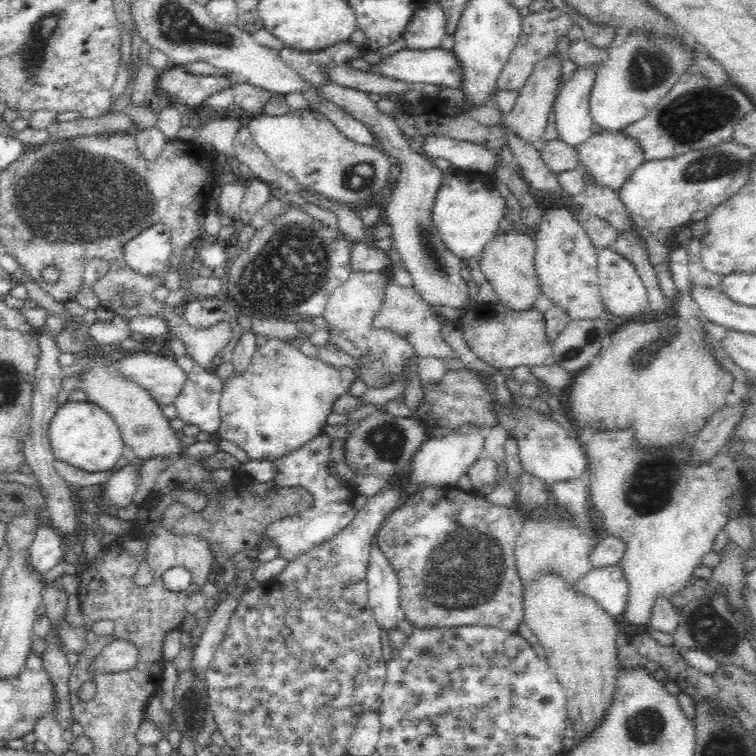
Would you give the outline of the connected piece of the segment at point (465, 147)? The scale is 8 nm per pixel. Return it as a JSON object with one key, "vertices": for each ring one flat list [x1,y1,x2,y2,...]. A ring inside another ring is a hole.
{"vertices":[[426,134,423,141,420,143,420,154,431,159,443,158,450,162,452,169,458,171,464,171,468,173,476,173,481,175,491,175,491,171,494,170,494,151,486,148,484,145,474,144,472,142,460,142,454,138,447,136,436,136]]}

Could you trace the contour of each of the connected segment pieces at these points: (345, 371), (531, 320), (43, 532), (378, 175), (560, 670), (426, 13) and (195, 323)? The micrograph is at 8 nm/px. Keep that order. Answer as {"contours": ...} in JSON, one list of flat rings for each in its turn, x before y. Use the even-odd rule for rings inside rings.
{"contours":[[[269,339,261,348,256,348,250,366,239,375,230,375,223,380,223,388,219,403,221,424,218,436,237,444,249,459,266,459,285,456,300,449,317,435,324,432,326,418,331,414,333,403,338,396,347,394,352,380,358,373,348,367,334,368,323,360,305,356,294,345,283,340]],[[502,303,481,304,455,320,462,339,480,360,497,370,516,366,550,366,557,362,550,341,544,333,543,305,530,310,512,310]],[[40,525,28,550,27,564,42,576,63,558,63,539,52,525]],[[318,108,293,110,280,115,268,115,262,112,250,118,246,126,254,142,266,153,278,170,295,178,302,187,315,190,336,204,347,204,351,209,357,209,358,206,364,206,364,203,372,202,372,198,384,192,389,185,392,158,382,148,374,149,374,146,358,145,344,138,332,121]],[[542,573,532,584,523,587,523,593,523,622,526,622,544,648,545,659,564,690,566,695,564,711,566,721,571,723,575,732,573,737,575,745,593,733,614,700,619,673,616,646,619,628,616,627,616,620,612,615,606,613,592,598,578,595,560,575]],[[428,2,423,8,416,10,403,32,407,48,412,50,438,48,442,38,447,34,445,17,442,7,437,3]],[[224,296,198,298,185,304,182,317,190,326,208,329,216,322,225,320,232,327,231,341,218,354,217,363,230,363,236,343,243,333,242,324,238,324,238,306,232,300,224,300]]]}

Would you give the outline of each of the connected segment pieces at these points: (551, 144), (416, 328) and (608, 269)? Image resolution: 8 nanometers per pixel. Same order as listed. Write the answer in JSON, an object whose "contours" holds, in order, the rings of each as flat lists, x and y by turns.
{"contours":[[[562,139,544,140,538,148,540,156,550,172,559,173,579,168,576,149,562,142]],[[388,280,386,288,384,288,384,296,382,296,382,306,374,314,372,326,375,329,386,329,386,331,392,331,392,333,404,337,419,359,430,356,443,361,448,358,459,359,459,354,442,339,440,323,437,321,436,314,430,311,430,304,415,291,413,286,404,287,395,284,393,280]],[[608,247,598,250,597,277,599,278,599,293,604,306,614,316,622,320,622,325,634,319,644,319,649,312,648,295,640,275,634,265,620,253,612,252]]]}

